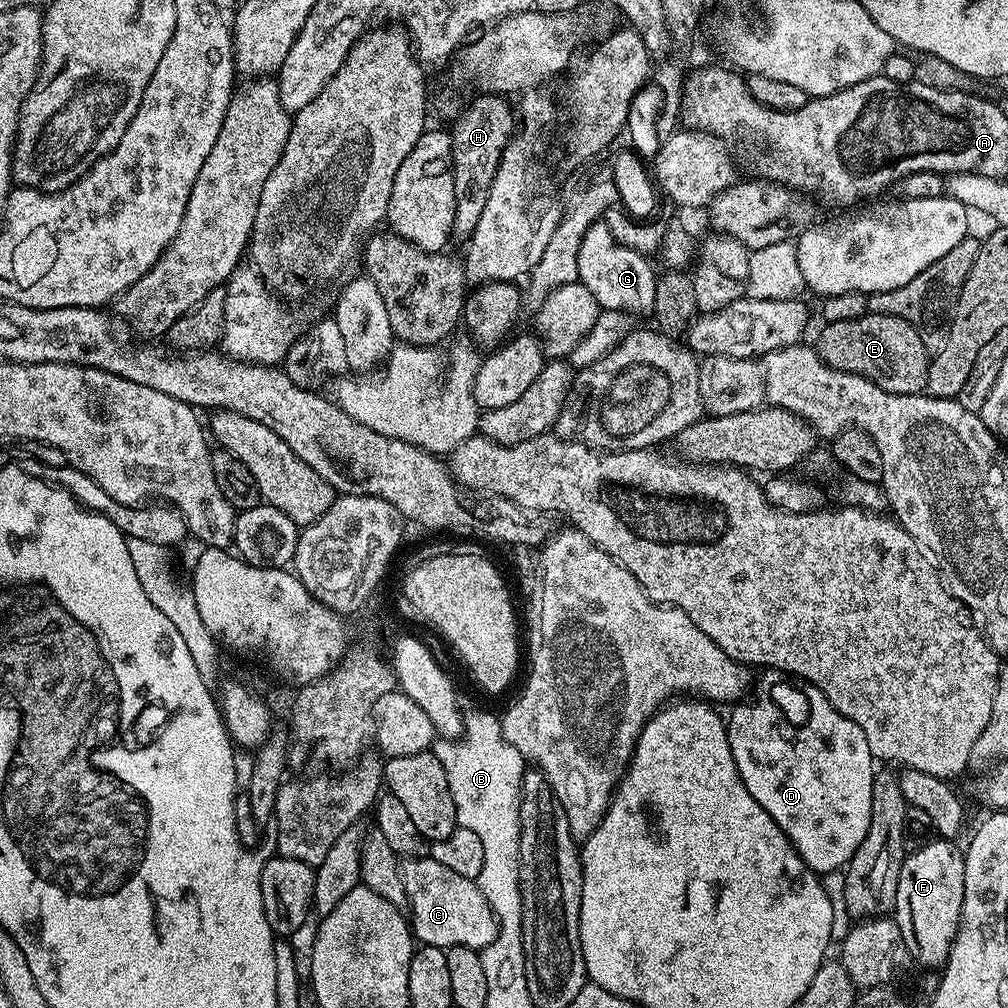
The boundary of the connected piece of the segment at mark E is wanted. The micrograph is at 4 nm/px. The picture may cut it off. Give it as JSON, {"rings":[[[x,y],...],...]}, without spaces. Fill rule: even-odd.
{"rings":[[[868,311],[862,318],[824,324],[821,329],[820,341],[815,341],[814,347],[834,370],[865,376],[890,394],[918,396],[925,391],[930,353],[910,322]]]}

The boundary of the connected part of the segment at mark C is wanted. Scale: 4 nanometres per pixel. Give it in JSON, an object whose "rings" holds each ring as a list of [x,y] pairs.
{"rings":[[[431,858],[405,859],[401,863],[400,873],[402,874],[402,886],[406,886],[408,895],[412,934],[421,945],[429,944],[445,950],[454,946],[483,950],[486,946],[490,946],[490,942],[494,942],[496,915],[490,910],[486,898],[482,898],[482,890],[476,885],[475,880],[464,878]]]}

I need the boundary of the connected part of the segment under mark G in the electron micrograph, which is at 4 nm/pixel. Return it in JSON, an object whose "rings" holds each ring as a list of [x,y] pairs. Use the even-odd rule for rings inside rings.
{"rings":[[[597,222],[586,230],[582,244],[578,249],[579,283],[584,284],[586,290],[590,290],[590,294],[594,294],[594,298],[600,303],[601,309],[609,308],[629,314],[637,314],[636,312],[648,314],[652,312],[654,306],[654,290],[656,289],[658,275],[657,269],[652,269],[652,264],[648,260],[651,259],[645,253],[637,252],[636,249],[618,242],[618,238],[614,238],[614,234],[610,234],[608,224]]]}

